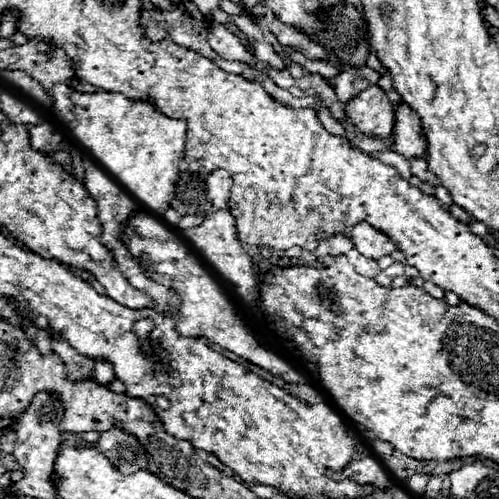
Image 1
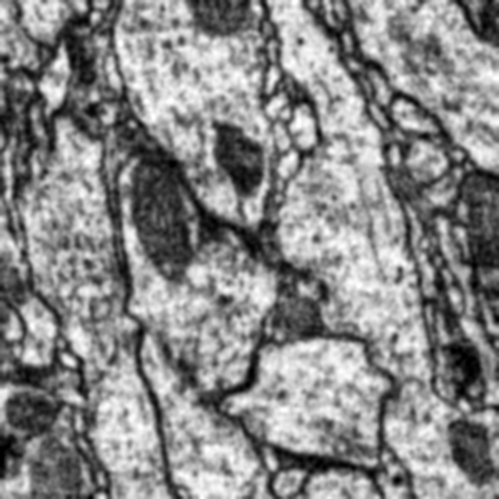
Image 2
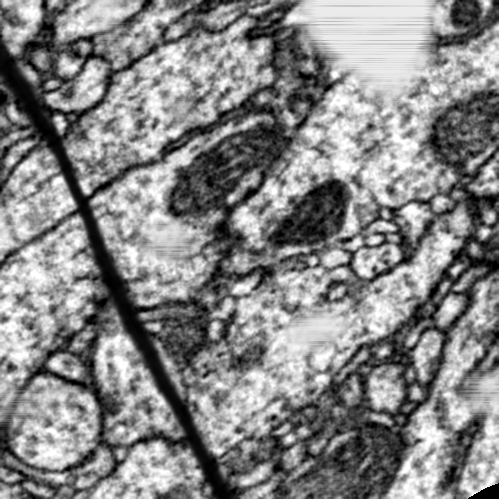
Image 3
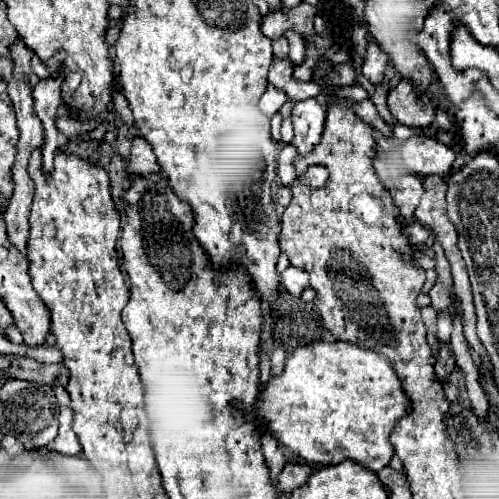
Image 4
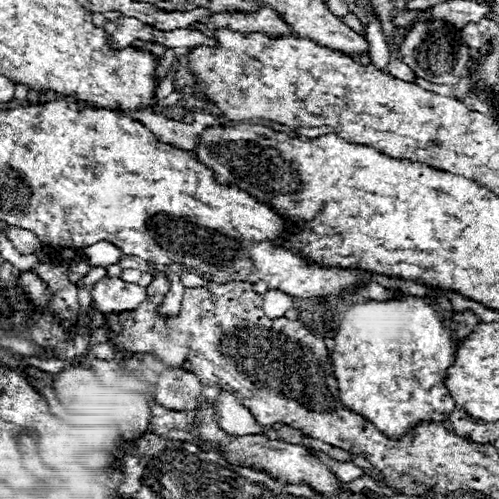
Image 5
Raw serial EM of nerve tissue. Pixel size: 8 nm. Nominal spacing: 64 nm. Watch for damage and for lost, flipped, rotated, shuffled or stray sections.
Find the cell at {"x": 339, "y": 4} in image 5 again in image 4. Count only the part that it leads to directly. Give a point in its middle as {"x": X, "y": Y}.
{"x": 1, "y": 316}

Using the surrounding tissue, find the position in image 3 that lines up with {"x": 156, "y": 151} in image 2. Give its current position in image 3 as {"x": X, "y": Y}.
{"x": 296, "y": 132}

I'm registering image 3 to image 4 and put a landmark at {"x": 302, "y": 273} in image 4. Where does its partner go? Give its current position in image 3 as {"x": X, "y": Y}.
{"x": 232, "y": 317}

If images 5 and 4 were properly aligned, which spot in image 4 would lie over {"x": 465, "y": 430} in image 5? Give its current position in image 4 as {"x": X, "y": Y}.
{"x": 401, "y": 485}

